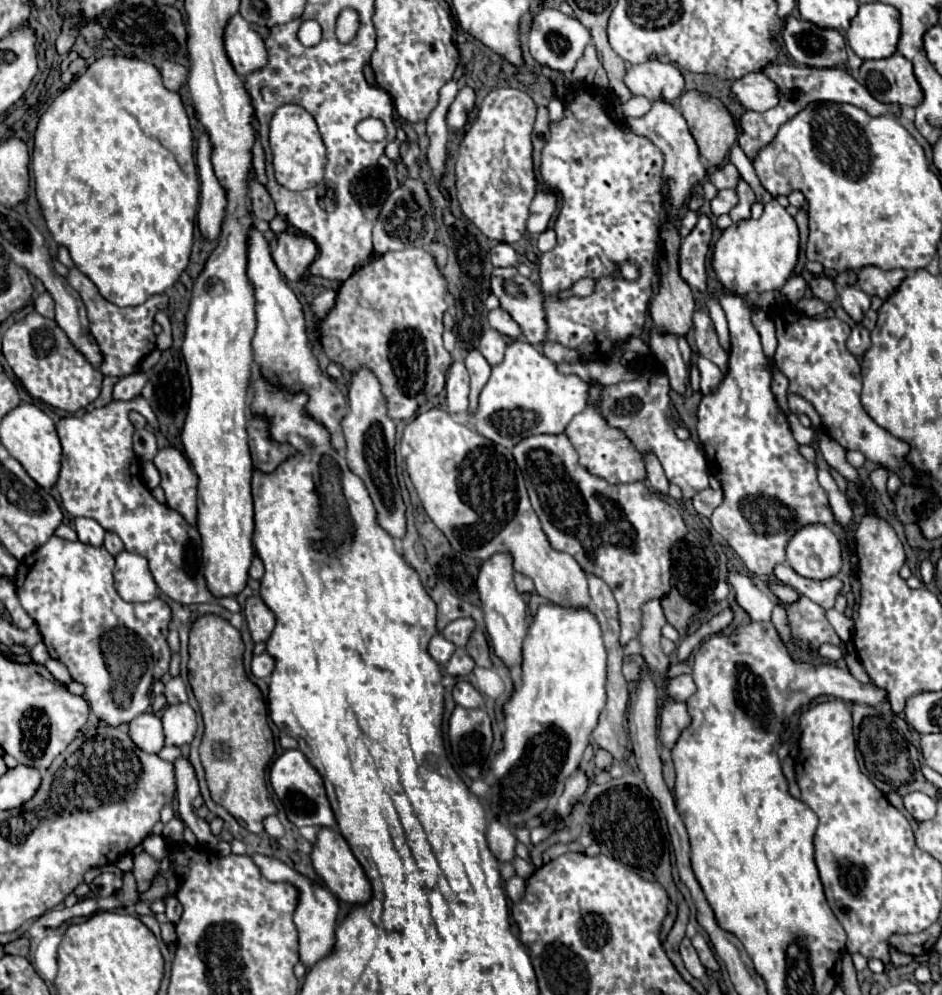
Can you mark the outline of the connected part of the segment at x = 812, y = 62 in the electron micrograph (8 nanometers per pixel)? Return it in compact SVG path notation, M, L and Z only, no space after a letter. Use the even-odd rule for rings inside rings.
M789 15L783 23L781 31L783 43L787 47L787 53L791 59L799 65L807 67L843 67L847 63L847 51L845 51L845 39L839 31L827 29L827 27L815 27L815 23Z

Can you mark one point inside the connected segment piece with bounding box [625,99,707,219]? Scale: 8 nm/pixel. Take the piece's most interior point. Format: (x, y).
(664, 125)

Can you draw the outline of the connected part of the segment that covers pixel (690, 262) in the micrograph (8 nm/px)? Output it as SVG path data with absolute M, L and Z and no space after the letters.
M699 215L695 229L681 241L679 251L679 271L681 277L699 291L707 293L705 285L705 255L711 241L711 221L705 215Z

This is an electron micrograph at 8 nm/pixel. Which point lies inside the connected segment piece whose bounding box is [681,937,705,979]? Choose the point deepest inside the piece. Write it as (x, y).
(688, 952)

